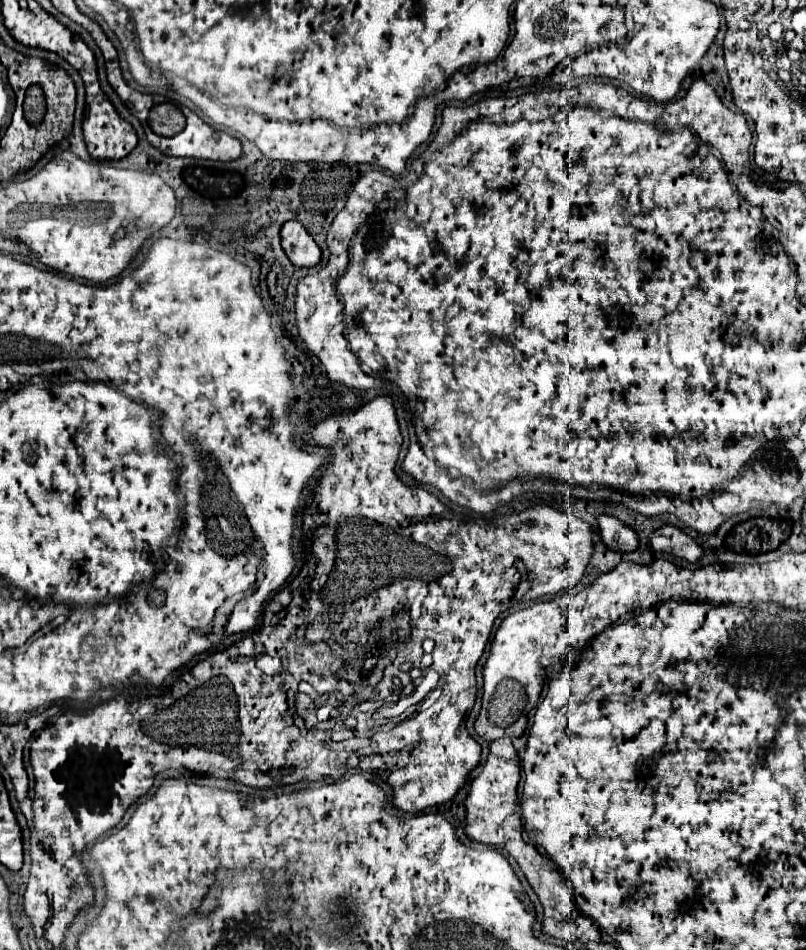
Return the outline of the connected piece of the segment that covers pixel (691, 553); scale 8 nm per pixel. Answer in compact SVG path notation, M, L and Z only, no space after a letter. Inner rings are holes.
M672 524L658 528L650 536L650 548L652 552L668 552L688 562L698 562L704 554L704 548L692 536L688 536L682 528Z

